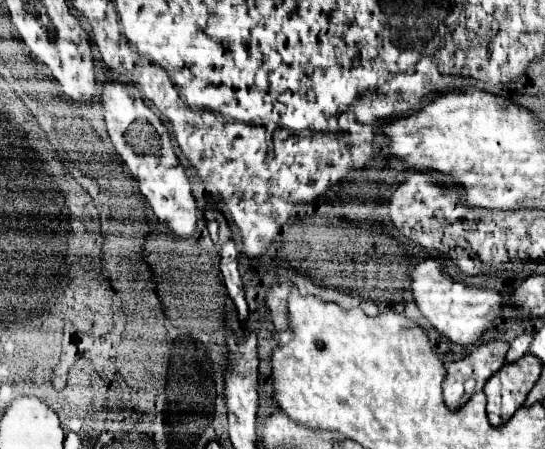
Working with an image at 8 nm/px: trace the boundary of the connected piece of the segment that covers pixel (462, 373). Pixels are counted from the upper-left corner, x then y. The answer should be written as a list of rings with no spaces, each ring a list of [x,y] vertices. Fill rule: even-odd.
[[[487,341],[459,361],[449,363],[443,381],[443,399],[449,407],[461,407],[473,393],[483,391],[487,379],[505,365],[509,343]]]

